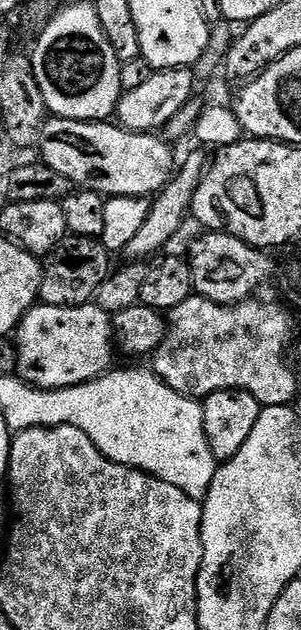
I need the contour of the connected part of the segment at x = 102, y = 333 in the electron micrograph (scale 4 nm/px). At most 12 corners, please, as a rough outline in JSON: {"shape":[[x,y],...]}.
{"shape":[[39,302],[16,328],[17,378],[41,391],[115,366],[97,302]]}

